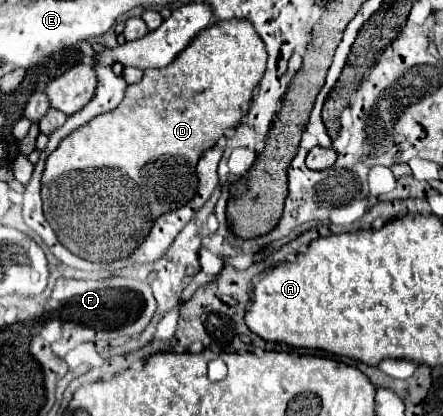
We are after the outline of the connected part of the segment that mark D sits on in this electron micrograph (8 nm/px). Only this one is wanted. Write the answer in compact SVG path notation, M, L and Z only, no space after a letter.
M219 20L215 24L211 24L209 28L201 30L193 42L189 42L189 46L179 52L175 56L175 60L165 66L165 68L147 68L143 70L143 78L137 84L129 84L127 86L127 94L123 98L123 102L101 116L95 116L93 120L89 120L89 124L83 124L81 128L73 130L69 136L65 136L59 146L47 156L45 160L45 170L43 170L43 178L41 178L41 196L43 196L43 212L47 222L51 224L51 228L55 230L59 242L71 250L75 256L81 256L85 260L91 262L113 262L119 258L127 258L149 234L153 222L175 208L181 208L183 204L187 204L195 192L197 192L197 174L195 174L195 164L199 160L199 156L217 144L219 136L223 136L223 132L227 128L233 128L241 122L241 118L247 114L249 110L249 102L251 102L251 94L253 88L257 86L257 82L261 80L263 72L265 72L265 64L267 64L267 52L263 46L263 40L253 32L253 24L249 24L247 20Z

